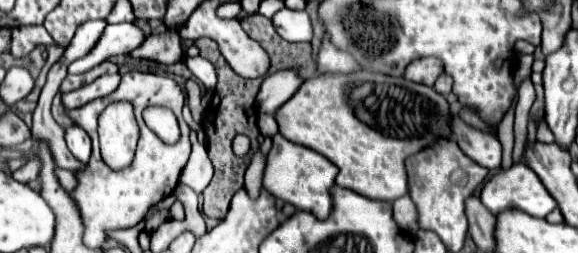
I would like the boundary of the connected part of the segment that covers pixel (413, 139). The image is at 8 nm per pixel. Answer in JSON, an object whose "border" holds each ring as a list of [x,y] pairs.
{"border":[[[360,71],[352,77],[312,77],[306,79],[302,89],[296,91],[292,101],[286,101],[276,111],[280,133],[304,147],[330,159],[340,171],[336,185],[352,189],[368,199],[396,201],[408,195],[408,173],[404,161],[410,155],[432,147],[440,139],[454,139],[452,133],[452,109],[444,95],[428,85],[408,81],[404,77],[390,77],[372,71]]]}

